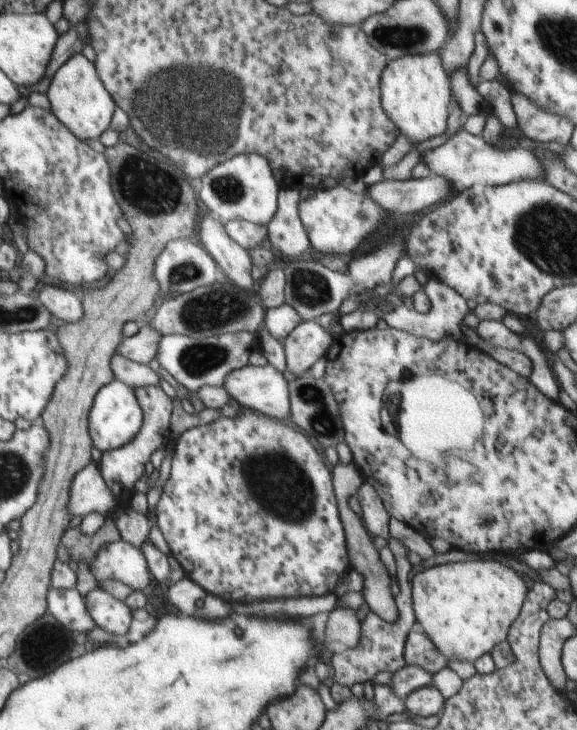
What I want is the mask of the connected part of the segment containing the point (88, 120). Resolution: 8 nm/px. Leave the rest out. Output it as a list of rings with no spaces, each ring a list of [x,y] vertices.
[[[74,53],[62,66],[58,67],[46,94],[50,101],[52,112],[62,124],[66,125],[81,140],[98,139],[104,134],[106,128],[111,126],[116,103],[100,80],[95,64],[88,60],[83,53]]]

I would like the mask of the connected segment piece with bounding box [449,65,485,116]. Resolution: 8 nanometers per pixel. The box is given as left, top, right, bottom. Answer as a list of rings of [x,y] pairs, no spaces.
[[[464,65],[449,74],[453,96],[456,104],[466,116],[480,113],[480,106],[485,98],[477,91],[477,87],[471,85],[467,73],[467,66]]]

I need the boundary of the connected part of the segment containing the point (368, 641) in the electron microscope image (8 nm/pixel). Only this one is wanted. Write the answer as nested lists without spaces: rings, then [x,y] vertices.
[[[400,581],[400,593],[395,596],[395,603],[398,609],[398,618],[389,623],[376,616],[374,612],[368,612],[364,622],[362,622],[362,632],[360,642],[356,648],[346,649],[340,653],[334,653],[332,658],[332,668],[334,668],[333,682],[354,689],[359,689],[360,685],[372,681],[378,672],[387,670],[388,672],[398,672],[404,668],[405,658],[403,655],[405,640],[408,633],[417,627],[413,600],[411,595],[411,583]]]

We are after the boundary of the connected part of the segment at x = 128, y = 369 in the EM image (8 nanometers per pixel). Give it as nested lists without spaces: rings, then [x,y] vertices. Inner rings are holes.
[[[114,353],[112,358],[114,379],[127,384],[129,387],[142,388],[159,385],[159,378],[148,365],[126,358],[122,353]]]

